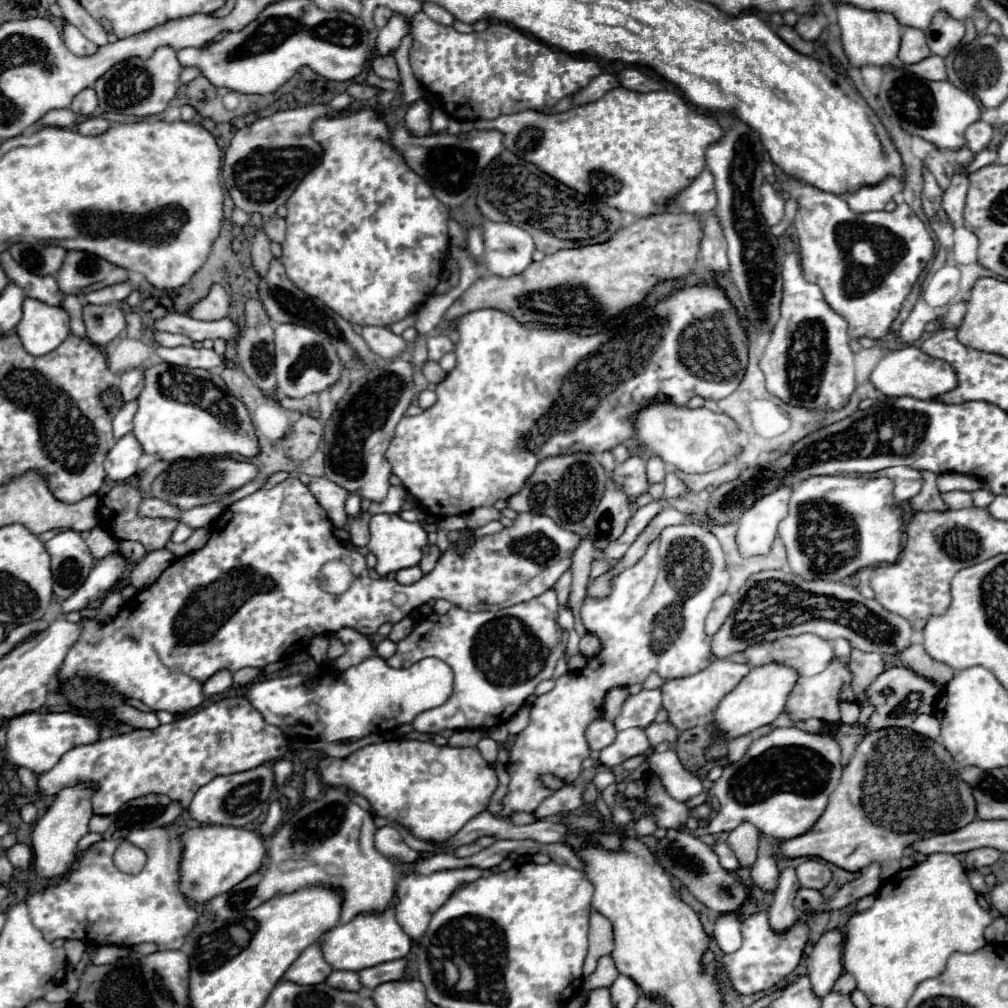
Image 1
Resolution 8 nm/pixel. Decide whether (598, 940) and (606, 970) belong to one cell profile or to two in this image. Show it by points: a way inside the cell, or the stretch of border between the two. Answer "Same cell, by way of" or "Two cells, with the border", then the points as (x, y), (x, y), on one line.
Two cells, with the border (584, 978), (590, 977), (596, 971), (599, 959), (601, 957), (611, 956)

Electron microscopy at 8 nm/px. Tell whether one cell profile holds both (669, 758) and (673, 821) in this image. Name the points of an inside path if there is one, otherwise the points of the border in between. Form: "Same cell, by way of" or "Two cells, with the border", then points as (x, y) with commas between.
Two cells, with the border (649, 772), (653, 772), (661, 778), (663, 787), (665, 787), (667, 793), (673, 799), (687, 802)

